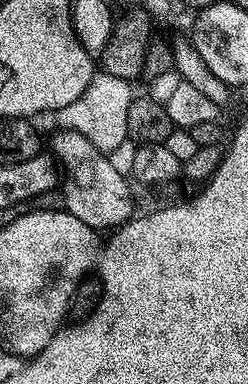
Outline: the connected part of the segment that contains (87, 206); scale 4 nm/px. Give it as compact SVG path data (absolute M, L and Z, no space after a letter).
M63 128L55 131L50 154L62 171L62 206L69 214L78 216L82 224L92 227L97 232L119 228L133 217L132 190L128 187L129 179L120 175L120 170L111 162L105 151L94 148L86 136Z

